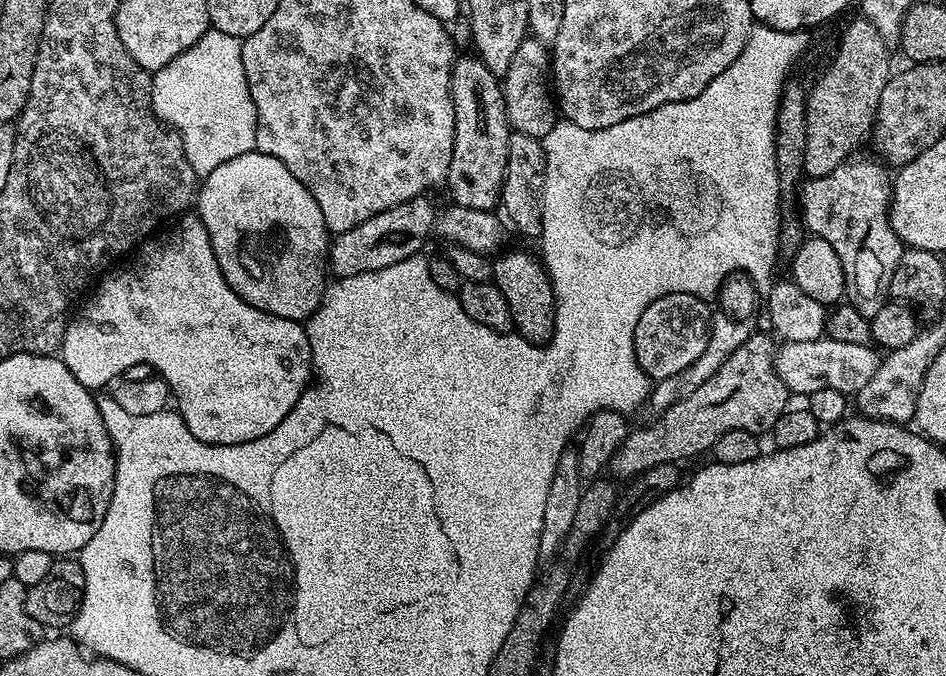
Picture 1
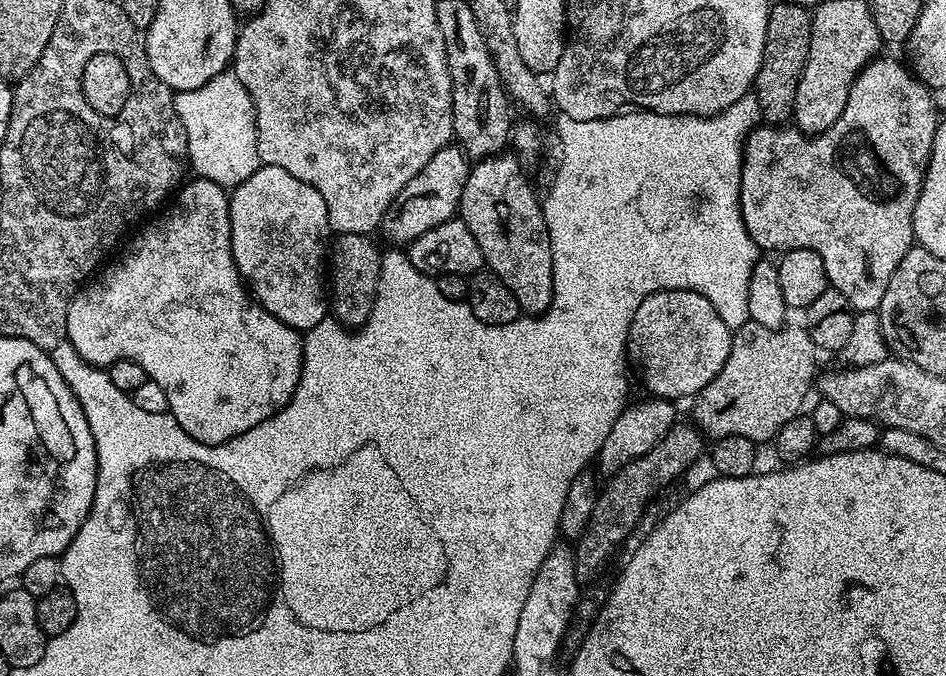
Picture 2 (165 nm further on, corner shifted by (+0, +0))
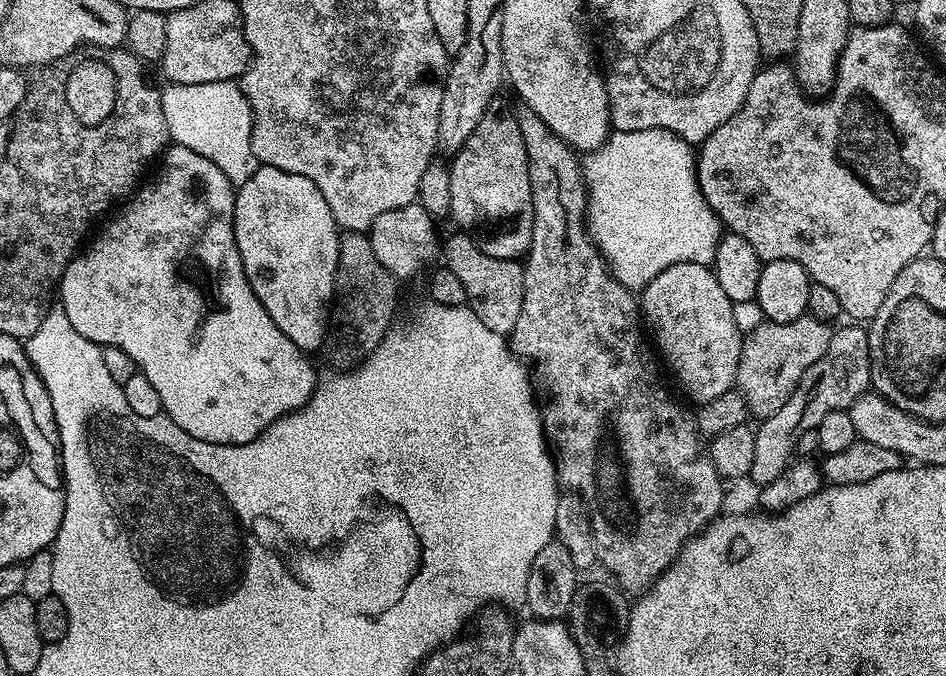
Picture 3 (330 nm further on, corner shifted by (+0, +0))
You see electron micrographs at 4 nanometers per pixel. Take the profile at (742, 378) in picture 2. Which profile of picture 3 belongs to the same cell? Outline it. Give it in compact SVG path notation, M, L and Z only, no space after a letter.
M804 315L794 322L770 324L763 322L743 337L741 360L735 387L748 404L749 413L756 418L772 416L794 394L800 380L814 362L826 354L834 328L831 323Z

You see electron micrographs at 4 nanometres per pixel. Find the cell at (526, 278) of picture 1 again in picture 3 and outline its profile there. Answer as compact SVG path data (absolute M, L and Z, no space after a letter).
M503 98L490 102L482 122L474 126L474 134L466 138L459 152L451 157L450 167L450 206L451 219L456 219L457 229L471 235L478 247L492 258L520 260L527 257L532 247L534 230L534 202L530 190L530 170L526 158L526 142L522 142L519 115Z

